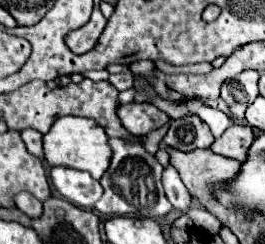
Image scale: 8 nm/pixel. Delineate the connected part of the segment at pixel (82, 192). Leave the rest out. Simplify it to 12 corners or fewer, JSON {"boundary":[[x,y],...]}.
{"boundary":[[53,167],[55,189],[77,207],[93,207],[103,187],[89,173]]}

